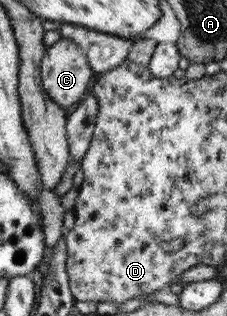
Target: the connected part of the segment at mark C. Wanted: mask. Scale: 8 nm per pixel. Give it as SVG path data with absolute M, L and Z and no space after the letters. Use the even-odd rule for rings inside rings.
M61 38L52 46L45 48L40 60L40 82L46 94L64 111L68 112L88 93L95 75L88 67L84 52L74 42Z

